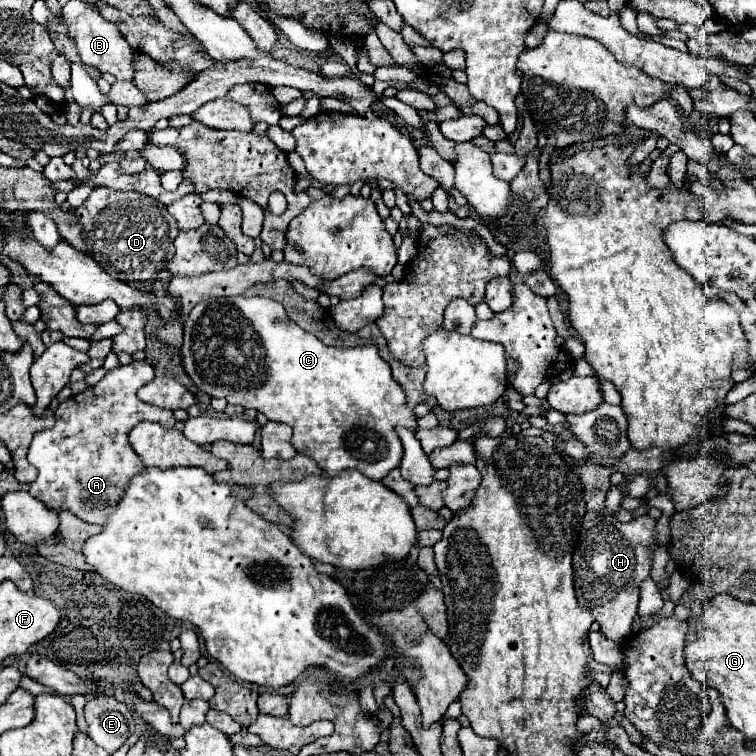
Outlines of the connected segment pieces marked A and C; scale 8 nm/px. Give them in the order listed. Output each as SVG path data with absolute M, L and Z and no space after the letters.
M146 360L118 366L92 388L60 402L54 428L34 434L28 450L28 462L38 470L38 478L30 484L30 494L50 510L72 510L90 524L102 524L106 514L114 510L114 502L126 486L128 478L142 470L144 464L128 442L128 432L138 422L158 422L172 428L176 418L170 410L142 402L136 392L154 378L154 370Z
M224 296L218 298L216 304L202 300L194 306L194 310L190 312L190 316L184 322L184 344L182 344L182 362L184 368L188 372L188 376L194 380L194 384L216 398L226 398L230 404L240 404L244 408L254 408L262 414L266 414L268 420L274 422L284 422L290 424L294 428L292 434L292 444L300 454L306 454L310 458L316 460L316 464L326 470L328 476L336 476L346 468L356 468L360 470L364 476L372 478L372 480L382 480L390 470L398 468L398 462L402 460L402 444L398 442L398 436L394 432L396 426L406 426L410 430L416 430L416 418L412 408L406 404L406 396L404 390L398 386L398 382L394 382L390 366L378 356L376 346L358 346L358 348L332 348L322 344L314 334L302 330L298 324L294 324L288 316L286 310L280 302L272 300L272 298L264 298L264 296L256 296L256 298L244 298L244 296Z

